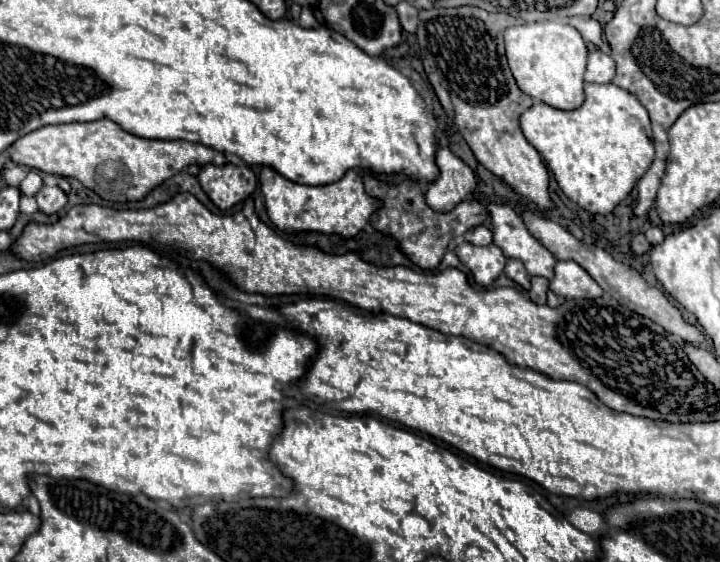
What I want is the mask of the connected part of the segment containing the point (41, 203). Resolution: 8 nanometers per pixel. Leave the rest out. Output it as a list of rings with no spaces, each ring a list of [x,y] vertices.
[[[43,186],[37,196],[37,206],[39,206],[39,212],[51,216],[51,214],[57,214],[61,208],[65,208],[67,204],[67,196],[65,192],[59,188],[59,186]]]

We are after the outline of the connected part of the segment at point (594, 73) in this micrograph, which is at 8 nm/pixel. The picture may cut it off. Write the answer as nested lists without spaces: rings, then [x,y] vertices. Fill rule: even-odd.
[[[595,50],[589,54],[585,82],[611,82],[615,76],[615,62],[611,56]]]

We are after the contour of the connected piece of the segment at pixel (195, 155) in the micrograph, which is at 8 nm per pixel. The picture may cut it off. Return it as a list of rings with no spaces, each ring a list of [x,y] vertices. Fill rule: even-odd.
[[[109,118],[95,122],[71,122],[57,126],[43,126],[19,138],[11,146],[11,160],[47,174],[63,178],[77,178],[83,186],[99,194],[107,202],[137,202],[143,200],[163,180],[179,174],[191,164],[227,164],[225,154],[195,142],[185,140],[145,140],[125,132]]]

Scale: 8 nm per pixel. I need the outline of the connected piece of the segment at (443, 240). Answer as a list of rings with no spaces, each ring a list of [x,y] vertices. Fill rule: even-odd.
[[[365,174],[363,182],[365,182],[365,192],[383,202],[383,206],[373,212],[369,224],[377,232],[393,236],[399,244],[399,252],[405,254],[415,266],[419,266],[423,270],[435,270],[439,266],[449,242],[453,238],[463,236],[463,232],[467,232],[469,228],[483,224],[487,218],[485,206],[481,206],[477,200],[463,200],[451,212],[439,214],[427,206],[425,186],[411,182],[411,180],[403,180],[395,186],[391,186],[387,182],[377,180],[371,174]]]

